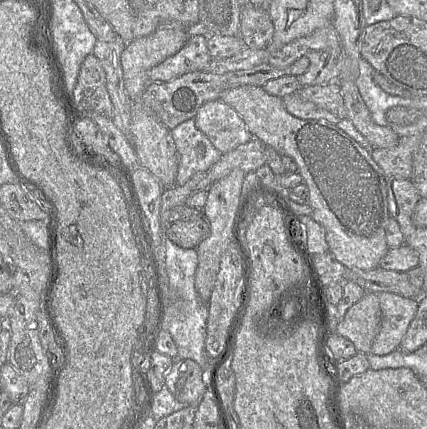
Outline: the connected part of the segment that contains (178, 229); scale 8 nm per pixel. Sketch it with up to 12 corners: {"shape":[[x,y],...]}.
{"shape":[[205,217],[174,223],[165,235],[184,249],[208,237]]}

